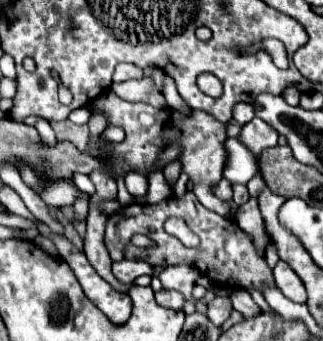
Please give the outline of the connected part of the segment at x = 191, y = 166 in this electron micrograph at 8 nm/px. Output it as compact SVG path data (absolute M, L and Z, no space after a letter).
M111 90L99 94L99 98L95 98L93 104L95 109L100 109L97 111L107 116L109 126L115 125L125 131L125 139L121 144L109 144L109 142L105 144L105 152L109 156L131 162L137 172L143 172L143 168L145 168L145 176L147 176L147 174L155 172L153 164L159 158L161 150L167 148L171 142L179 142L183 146L179 160L183 162L183 172L187 172L191 176L193 192L195 192L197 200L205 208L217 212L219 216L233 220L239 206L235 202L219 202L219 198L215 198L211 194L211 182L219 182L223 178L223 168L227 164L227 150L225 150L227 124L211 120L211 114L199 112L199 110L195 110L191 116L183 116L169 108L157 110L145 102L127 102L127 100L121 100L117 94L111 94Z

